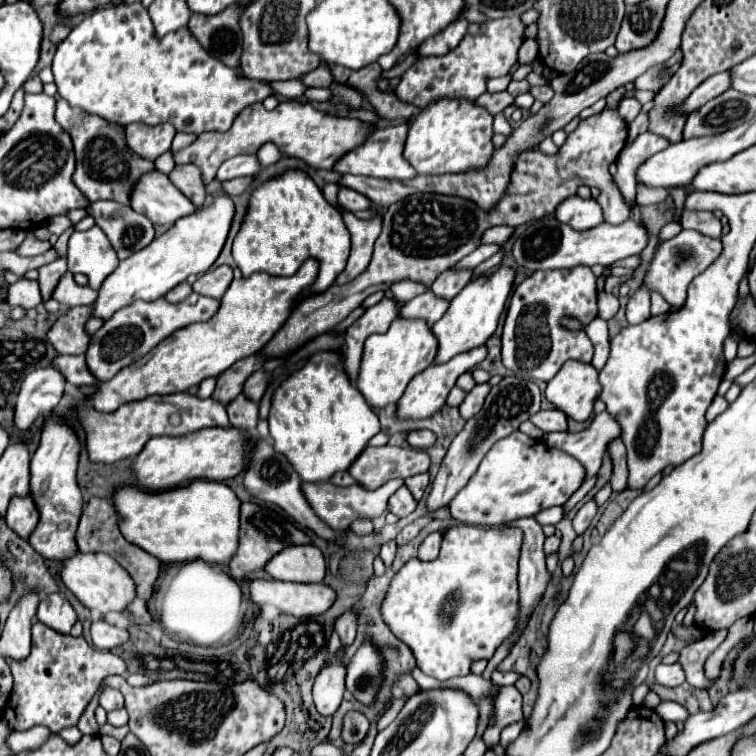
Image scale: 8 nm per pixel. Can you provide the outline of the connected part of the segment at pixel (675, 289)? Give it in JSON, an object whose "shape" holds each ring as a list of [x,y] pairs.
{"shape":[[[683,230],[679,236],[663,242],[657,252],[655,252],[655,258],[651,260],[649,264],[649,270],[645,274],[645,284],[651,288],[651,290],[657,290],[663,294],[663,298],[675,306],[675,308],[681,308],[685,304],[685,298],[687,298],[687,288],[691,284],[691,280],[695,276],[699,276],[709,264],[713,264],[719,254],[721,254],[721,240],[717,238],[709,238],[709,236],[703,236],[699,232],[693,232],[693,230]]]}

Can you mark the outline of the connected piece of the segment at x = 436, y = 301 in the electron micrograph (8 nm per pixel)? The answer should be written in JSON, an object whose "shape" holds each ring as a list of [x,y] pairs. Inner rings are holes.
{"shape":[[[427,290],[425,294],[409,300],[399,314],[405,318],[425,318],[429,324],[435,324],[447,312],[447,308],[449,300],[439,298],[431,290]]]}

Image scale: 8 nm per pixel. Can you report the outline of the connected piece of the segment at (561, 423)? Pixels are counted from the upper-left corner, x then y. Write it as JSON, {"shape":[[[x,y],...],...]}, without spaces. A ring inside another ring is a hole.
{"shape":[[[553,408],[553,410],[539,410],[529,420],[537,428],[541,428],[543,432],[563,432],[563,430],[567,430],[567,416],[561,410],[557,410],[557,408]]]}

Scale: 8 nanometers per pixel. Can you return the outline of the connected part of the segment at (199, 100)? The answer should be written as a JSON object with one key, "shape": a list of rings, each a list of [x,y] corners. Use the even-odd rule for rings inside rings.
{"shape":[[[141,2],[121,6],[107,4],[105,8],[89,12],[57,46],[53,58],[53,74],[57,92],[73,108],[99,114],[101,118],[121,126],[131,122],[145,122],[149,126],[171,122],[177,132],[191,134],[209,130],[227,132],[243,108],[255,102],[263,102],[267,96],[275,94],[269,84],[249,80],[247,76],[237,74],[235,68],[229,68],[221,60],[213,58],[207,50],[203,50],[187,26],[157,38],[147,8],[143,8]]]}

